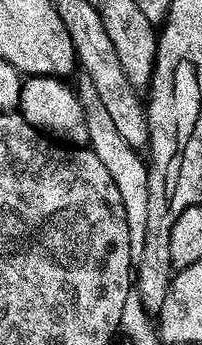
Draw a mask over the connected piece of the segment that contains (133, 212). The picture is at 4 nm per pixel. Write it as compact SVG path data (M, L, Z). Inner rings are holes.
M81 73L74 83L74 90L79 98L79 102L84 108L86 118L87 134L89 145L96 154L99 161L106 166L110 176L114 178L114 184L122 195L122 204L126 209L127 225L130 229L130 254L134 262L138 262L142 256L142 249L145 246L147 205L149 200L148 168L140 160L141 156L135 149L131 148L124 138L115 129L114 122L111 121L110 114L107 113L106 106L103 105L102 98L95 89L94 81L89 75Z

